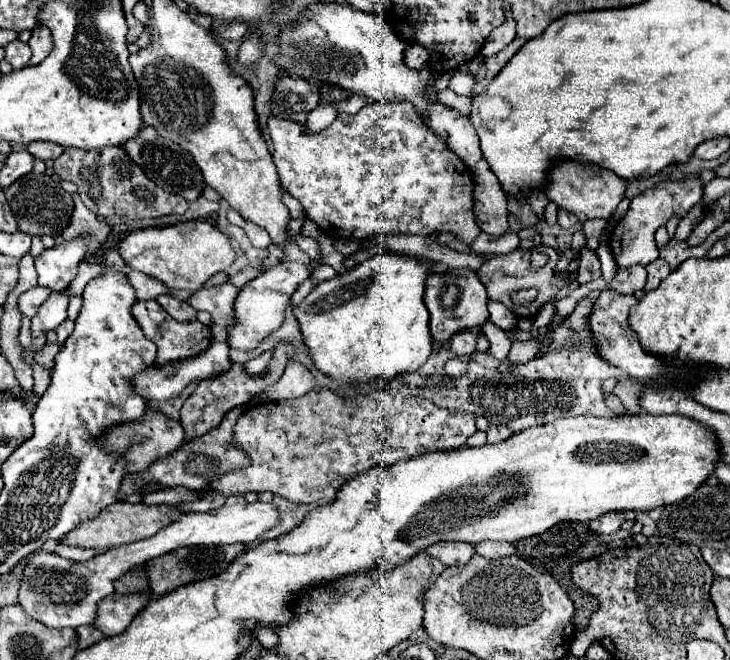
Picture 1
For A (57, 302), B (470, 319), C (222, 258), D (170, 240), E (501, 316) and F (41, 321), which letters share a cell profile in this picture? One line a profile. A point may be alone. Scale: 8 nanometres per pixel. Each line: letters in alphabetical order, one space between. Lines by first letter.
A F
B
C D
E

